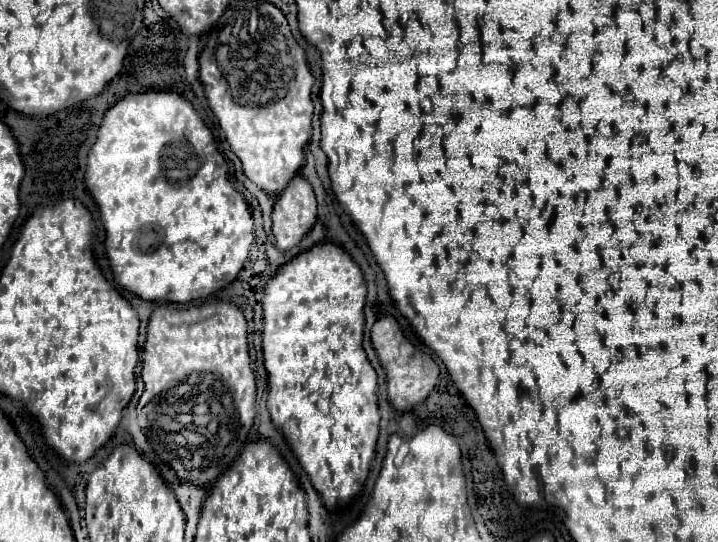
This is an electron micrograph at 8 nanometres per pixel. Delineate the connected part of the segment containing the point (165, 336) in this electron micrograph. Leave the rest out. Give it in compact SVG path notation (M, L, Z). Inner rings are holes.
M218 301L218 303L204 303L200 307L190 307L190 309L170 309L168 305L160 305L154 309L150 323L148 323L148 337L146 337L146 345L144 345L144 357L142 357L142 379L144 379L144 393L138 401L138 423L148 439L148 443L152 445L152 449L158 453L158 457L168 463L180 481L184 483L192 483L196 487L210 487L230 465L232 461L238 457L238 453L242 451L246 437L254 425L254 417L256 417L256 381L254 381L254 373L250 369L250 355L248 355L248 327L246 327L246 319L242 315L242 311L228 303L228 301Z

